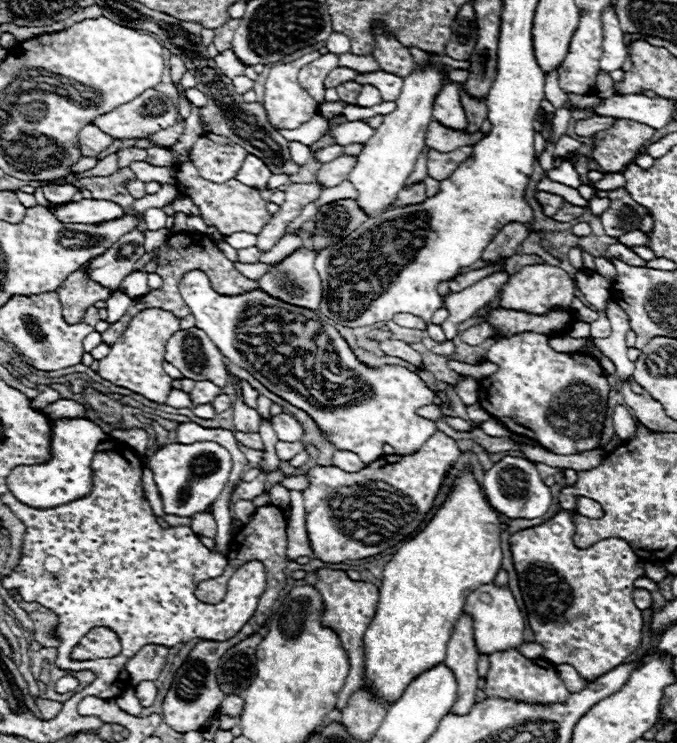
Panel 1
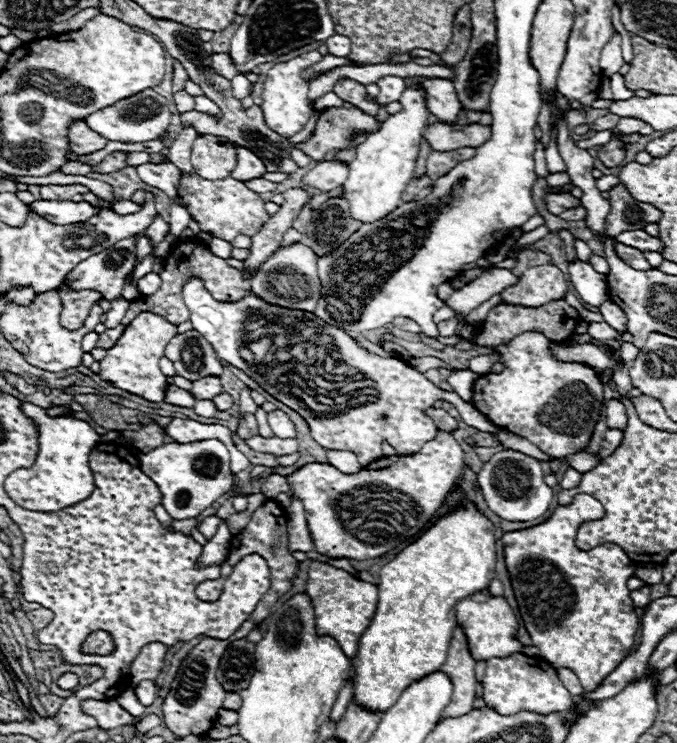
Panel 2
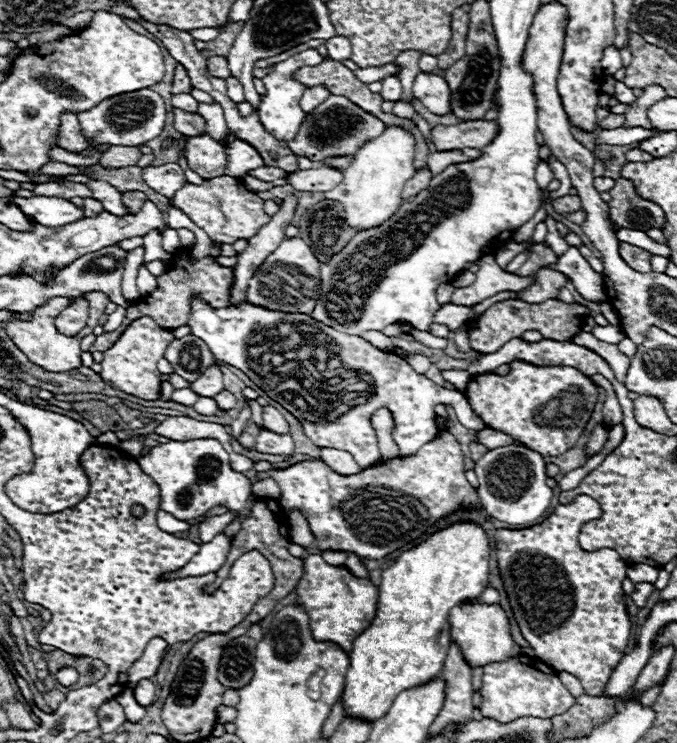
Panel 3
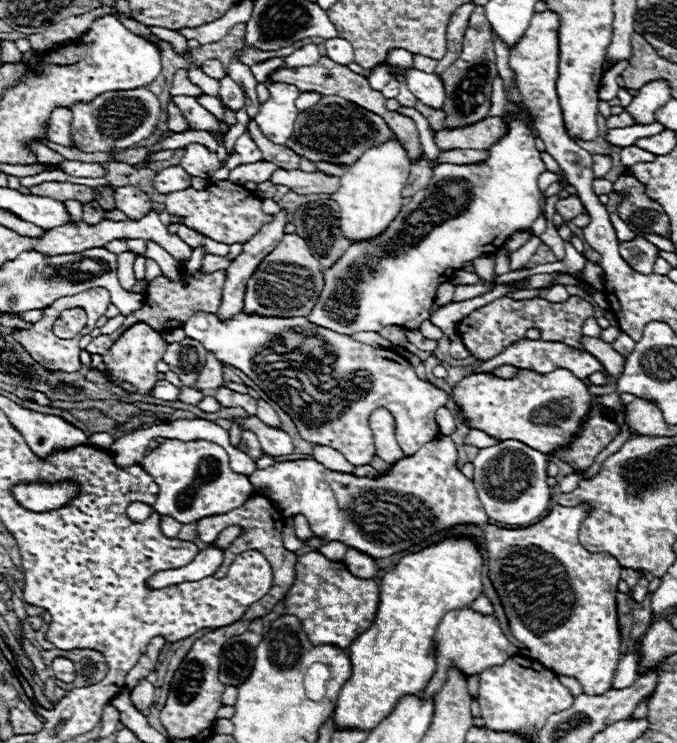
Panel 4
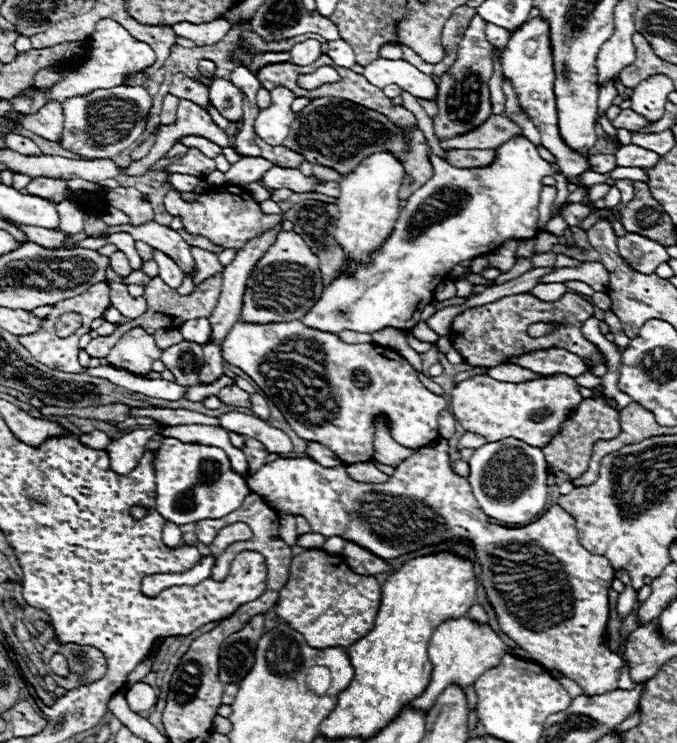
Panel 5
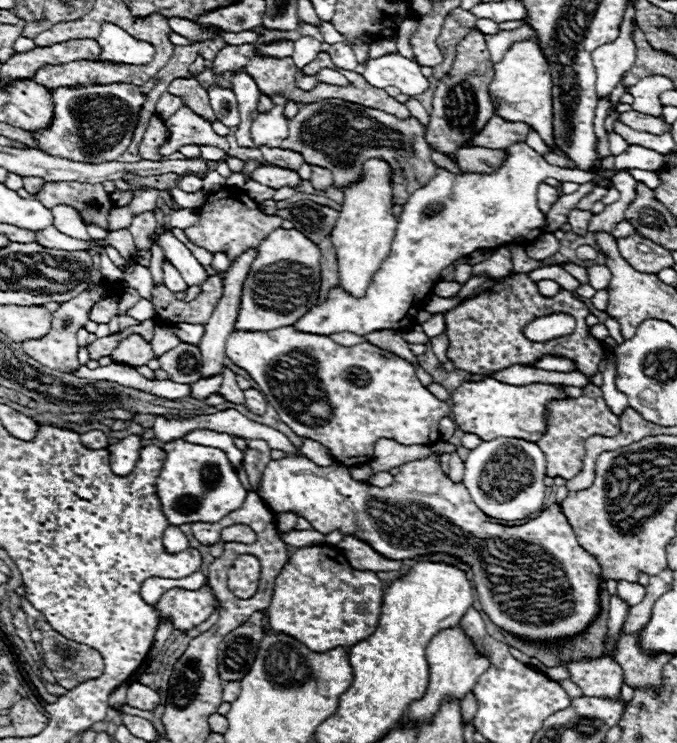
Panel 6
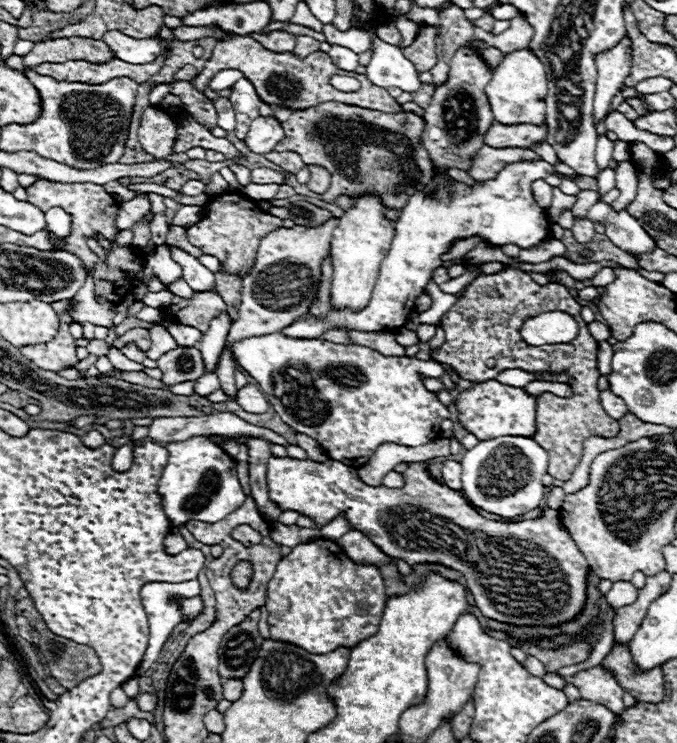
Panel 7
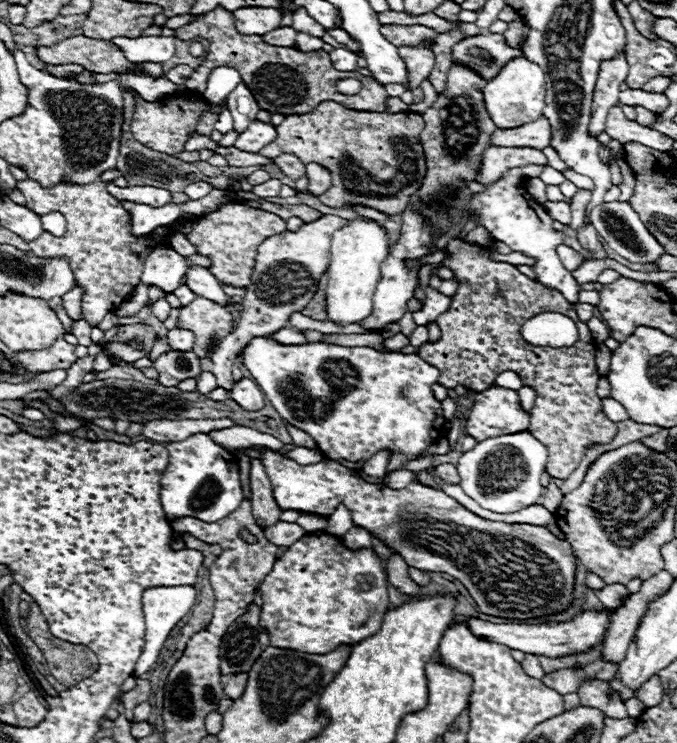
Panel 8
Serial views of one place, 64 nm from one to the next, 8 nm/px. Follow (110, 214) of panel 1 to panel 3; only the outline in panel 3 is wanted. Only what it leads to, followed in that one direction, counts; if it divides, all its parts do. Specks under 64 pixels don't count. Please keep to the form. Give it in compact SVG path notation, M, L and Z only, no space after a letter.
M12 194L10 198L24 214L28 214L30 222L40 222L42 226L64 226L64 222L76 222L84 218L82 208L72 206L64 198L48 198L48 196L20 198L16 194Z

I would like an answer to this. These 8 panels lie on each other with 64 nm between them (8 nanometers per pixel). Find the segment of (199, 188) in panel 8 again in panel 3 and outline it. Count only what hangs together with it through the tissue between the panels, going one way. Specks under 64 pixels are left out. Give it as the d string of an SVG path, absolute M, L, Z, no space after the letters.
M178 164L149 165L143 168L142 177L150 188L154 188L158 194L162 194L162 196L166 196L169 199L186 182L184 170Z

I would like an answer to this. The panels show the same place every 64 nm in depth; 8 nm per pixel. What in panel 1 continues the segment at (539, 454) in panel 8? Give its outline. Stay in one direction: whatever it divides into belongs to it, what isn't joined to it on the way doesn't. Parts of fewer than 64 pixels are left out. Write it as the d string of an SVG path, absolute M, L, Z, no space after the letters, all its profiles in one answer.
M502 456L498 462L494 462L494 466L490 470L486 470L486 474L482 478L482 488L484 488L484 494L490 502L490 506L506 518L526 518L526 520L540 518L542 514L548 512L550 502L552 502L552 492L542 482L536 462L532 462L528 458Z

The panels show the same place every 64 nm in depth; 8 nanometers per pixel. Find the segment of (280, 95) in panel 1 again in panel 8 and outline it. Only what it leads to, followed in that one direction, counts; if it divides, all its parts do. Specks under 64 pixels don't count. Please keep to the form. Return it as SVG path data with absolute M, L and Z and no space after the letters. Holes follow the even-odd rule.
M298 34L296 36L296 48L298 50L304 50L304 52L308 52L308 50L318 50L318 48L322 48L322 38L316 38L316 36L308 36L308 34ZM252 122L248 126L248 130L244 130L238 140L234 142L236 148L244 150L244 152L258 152L260 148L264 148L266 144L270 144L276 138L276 130L272 124L264 124L264 122Z

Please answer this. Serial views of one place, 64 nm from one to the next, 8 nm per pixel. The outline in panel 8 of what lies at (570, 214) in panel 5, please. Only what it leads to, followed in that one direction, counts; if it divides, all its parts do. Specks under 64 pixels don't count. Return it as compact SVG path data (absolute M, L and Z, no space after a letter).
M584 226L584 228L580 228L580 230L578 230L578 240L580 240L582 248L586 248L586 250L592 252L592 256L594 256L592 260L604 260L604 258L606 258L604 246L600 244L594 226Z

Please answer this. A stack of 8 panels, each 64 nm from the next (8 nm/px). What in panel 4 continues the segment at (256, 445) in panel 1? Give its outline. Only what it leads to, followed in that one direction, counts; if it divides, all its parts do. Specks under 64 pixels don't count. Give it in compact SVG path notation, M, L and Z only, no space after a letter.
M240 416L240 418L234 418L230 422L240 424L242 430L252 430L256 434L256 438L258 438L264 454L270 454L270 456L286 456L286 454L292 454L294 452L292 438L284 430L266 426L256 416L246 416L246 418Z

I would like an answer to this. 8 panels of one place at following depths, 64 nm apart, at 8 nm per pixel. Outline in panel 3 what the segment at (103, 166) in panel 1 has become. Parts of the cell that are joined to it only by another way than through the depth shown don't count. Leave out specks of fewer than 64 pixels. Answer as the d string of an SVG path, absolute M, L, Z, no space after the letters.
M112 146L106 150L100 158L102 166L110 168L122 168L122 166L134 166L140 160L142 152L138 148L124 148L124 146Z

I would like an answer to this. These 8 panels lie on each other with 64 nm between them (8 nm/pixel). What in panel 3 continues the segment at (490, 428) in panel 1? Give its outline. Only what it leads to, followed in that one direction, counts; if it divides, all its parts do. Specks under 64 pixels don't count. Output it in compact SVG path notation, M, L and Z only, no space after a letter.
M196 300L192 302L188 326L190 334L206 342L216 362L242 370L272 400L296 416L312 444L346 450L360 468L368 468L380 458L370 416L382 406L392 412L392 436L400 448L400 456L412 456L422 444L436 438L440 432L434 414L436 404L452 404L460 424L469 429L486 428L460 392L446 390L426 376L416 374L394 352L382 352L358 336L332 330L308 314L272 312L246 302L238 308L214 310Z

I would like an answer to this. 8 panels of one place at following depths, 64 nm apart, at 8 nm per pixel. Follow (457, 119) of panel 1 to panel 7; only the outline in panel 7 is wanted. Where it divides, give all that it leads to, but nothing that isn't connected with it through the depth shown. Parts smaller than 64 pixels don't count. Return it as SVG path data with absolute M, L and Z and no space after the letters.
M352 22L352 28L372 34L372 44L370 44L372 60L366 66L366 76L372 84L382 86L382 88L398 86L404 92L414 92L422 86L412 62L402 56L398 46L392 46L392 44L380 40L374 34L376 26L364 24L364 22Z

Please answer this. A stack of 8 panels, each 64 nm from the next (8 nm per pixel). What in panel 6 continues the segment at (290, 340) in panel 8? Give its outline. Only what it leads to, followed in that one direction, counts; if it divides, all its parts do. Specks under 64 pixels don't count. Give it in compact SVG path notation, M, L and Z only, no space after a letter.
M528 144L506 148L508 158L494 174L450 174L438 170L428 186L416 190L398 216L396 236L392 240L390 256L380 264L380 270L370 282L364 298L356 300L342 288L334 288L322 306L314 306L294 328L308 334L354 332L370 334L374 330L400 330L406 326L402 318L408 310L424 302L432 294L440 270L454 260L468 256L478 248L498 248L512 242L532 242L546 226L546 216L536 204L536 190L544 178L568 178L568 182L586 184L594 180L594 172L564 170L548 164Z

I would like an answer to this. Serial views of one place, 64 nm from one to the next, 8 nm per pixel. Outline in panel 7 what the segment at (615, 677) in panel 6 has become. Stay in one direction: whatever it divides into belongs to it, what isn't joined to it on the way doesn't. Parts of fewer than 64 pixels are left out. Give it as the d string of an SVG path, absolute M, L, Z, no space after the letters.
M596 666L584 672L578 672L574 676L574 686L580 690L580 696L590 702L600 702L602 706L608 706L618 716L624 712L624 690L618 686L618 682L610 676L608 670Z

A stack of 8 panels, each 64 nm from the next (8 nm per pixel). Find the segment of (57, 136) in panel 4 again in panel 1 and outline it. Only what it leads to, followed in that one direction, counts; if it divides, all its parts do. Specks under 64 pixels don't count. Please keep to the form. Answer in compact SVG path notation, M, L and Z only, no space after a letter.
M88 124L78 132L78 146L80 152L84 152L86 156L96 156L98 152L106 150L112 144L114 138L110 138L108 134L104 134L100 128Z

